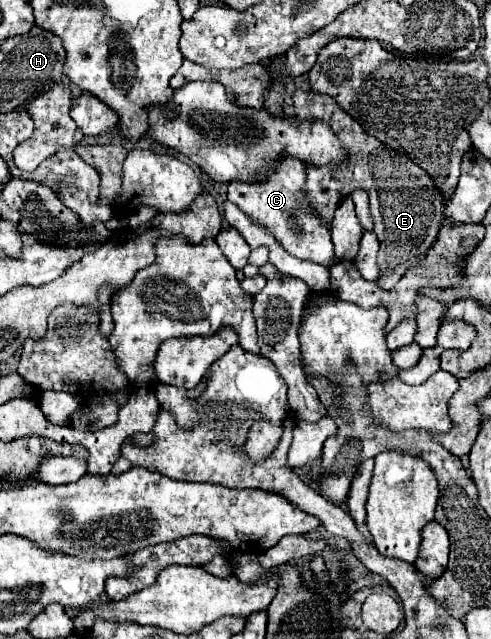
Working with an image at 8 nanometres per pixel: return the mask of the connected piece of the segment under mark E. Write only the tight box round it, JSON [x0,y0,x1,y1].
[293,90,443,288]

